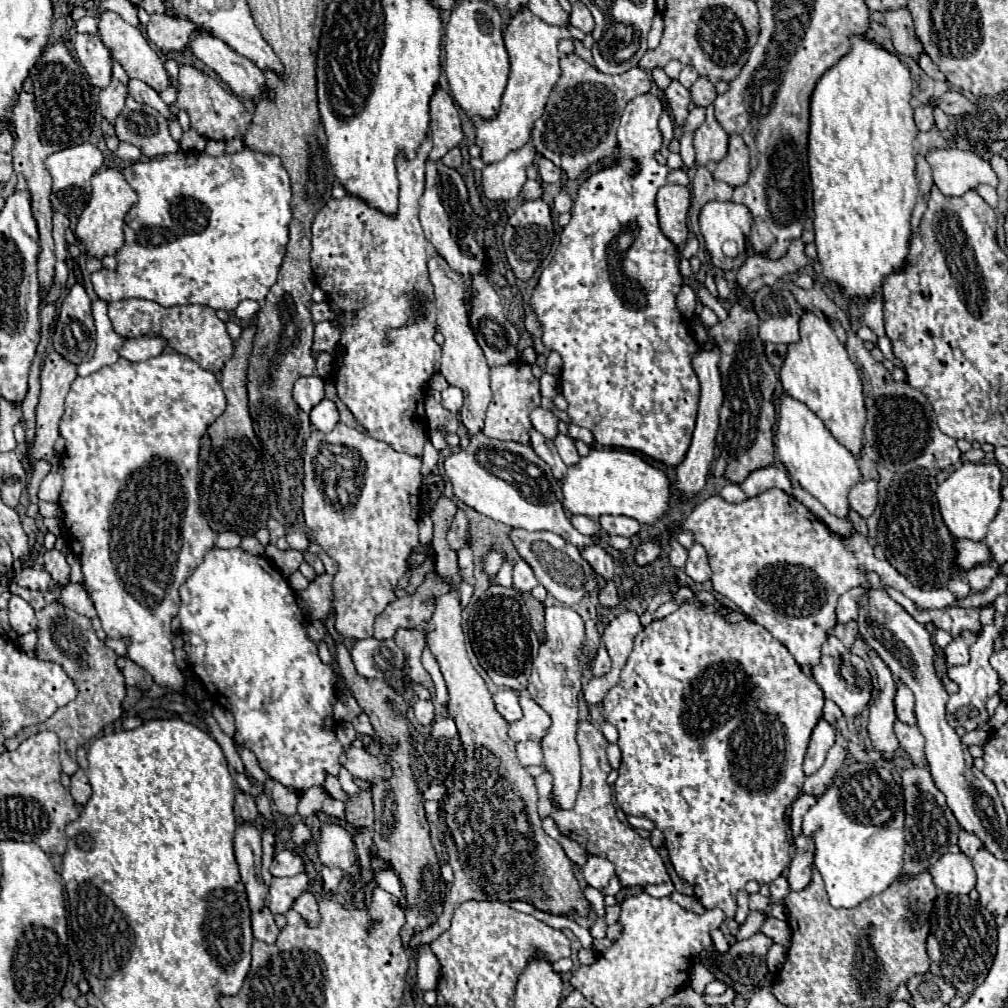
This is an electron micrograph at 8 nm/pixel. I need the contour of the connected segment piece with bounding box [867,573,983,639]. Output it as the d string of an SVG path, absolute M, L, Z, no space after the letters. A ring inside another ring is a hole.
M869 573L867 575L867 581L875 587L883 587L899 605L905 607L905 611L919 623L927 625L927 623L933 623L937 629L943 629L947 631L953 639L961 637L965 631L971 631L975 635L979 635L983 631L983 625L979 621L979 611L983 609L981 607L941 607L941 609L921 609L917 607L909 597L905 597L901 591L895 591L891 587L885 587L879 579L879 575L875 573Z

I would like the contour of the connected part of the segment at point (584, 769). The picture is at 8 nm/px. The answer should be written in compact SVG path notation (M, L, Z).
M581 721L577 727L577 745L581 749L581 789L575 807L561 809L555 805L553 797L549 797L553 803L549 817L555 821L559 833L579 843L589 855L607 857L617 867L617 877L623 889L633 885L647 887L667 883L669 873L665 869L661 855L657 853L657 849L653 849L651 841L643 839L631 825L623 825L615 815L615 807L611 801L611 787L607 785L607 775L611 771L611 765L607 763L605 757L605 749L609 745L607 739L591 721Z

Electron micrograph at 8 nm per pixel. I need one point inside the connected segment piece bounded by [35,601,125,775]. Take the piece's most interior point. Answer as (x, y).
(65, 637)

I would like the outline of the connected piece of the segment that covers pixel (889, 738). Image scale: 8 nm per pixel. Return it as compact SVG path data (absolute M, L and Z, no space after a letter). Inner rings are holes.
M869 651L871 663L877 671L879 679L879 693L875 701L869 707L869 739L873 743L873 749L881 753L883 761L893 761L895 751L899 749L897 737L893 733L893 723L895 723L895 707L893 707L893 695L895 695L895 679L887 665L881 661L881 657L875 651Z

